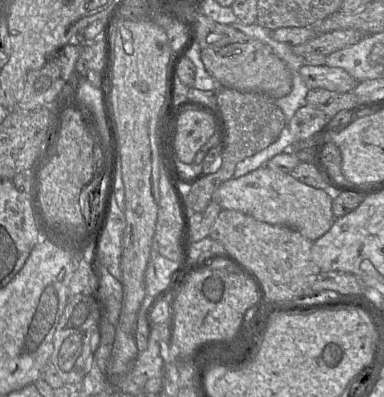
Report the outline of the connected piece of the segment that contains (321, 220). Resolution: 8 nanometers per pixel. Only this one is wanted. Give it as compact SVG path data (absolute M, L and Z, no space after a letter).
M261 166L221 184L213 193L211 201L216 202L222 209L239 211L258 221L286 226L314 242L326 234L335 222L332 200L333 194L329 191L306 185L290 174Z

